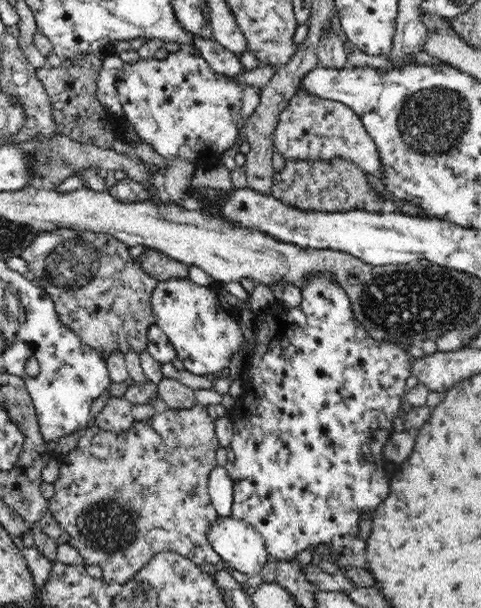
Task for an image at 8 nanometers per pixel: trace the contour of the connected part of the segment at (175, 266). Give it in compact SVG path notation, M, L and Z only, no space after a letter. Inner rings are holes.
M144 247L144 252L138 256L137 263L157 281L188 278L189 266L181 261L170 259L163 252L149 247Z

